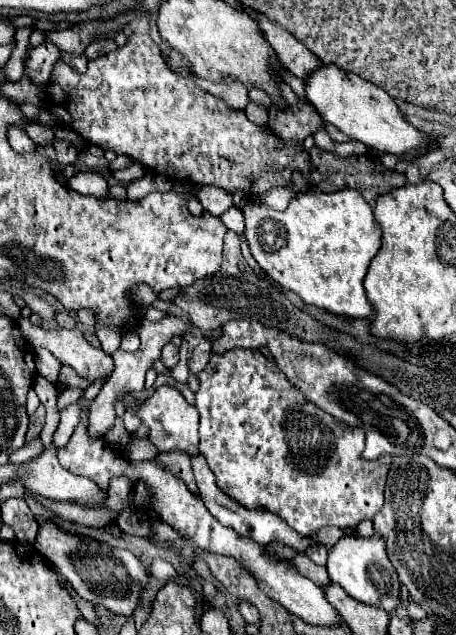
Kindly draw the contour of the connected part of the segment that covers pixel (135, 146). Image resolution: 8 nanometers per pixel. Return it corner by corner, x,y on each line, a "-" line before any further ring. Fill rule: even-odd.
136,19
129,25
133,36
127,44
89,62
85,74
75,72
61,60
55,64
53,76
57,82
47,90
47,108
59,118
61,124
65,122
87,142
93,142
103,150
125,154
153,172
165,172
171,180
193,182
197,186
213,184
229,194
241,190
245,196
261,196
275,186
289,186
295,170
301,170
303,176
309,178
309,154
303,152
301,144
285,142
269,128
255,126
247,120
245,112
229,108
221,98
199,88
191,78
171,72
159,46
149,36
147,20

